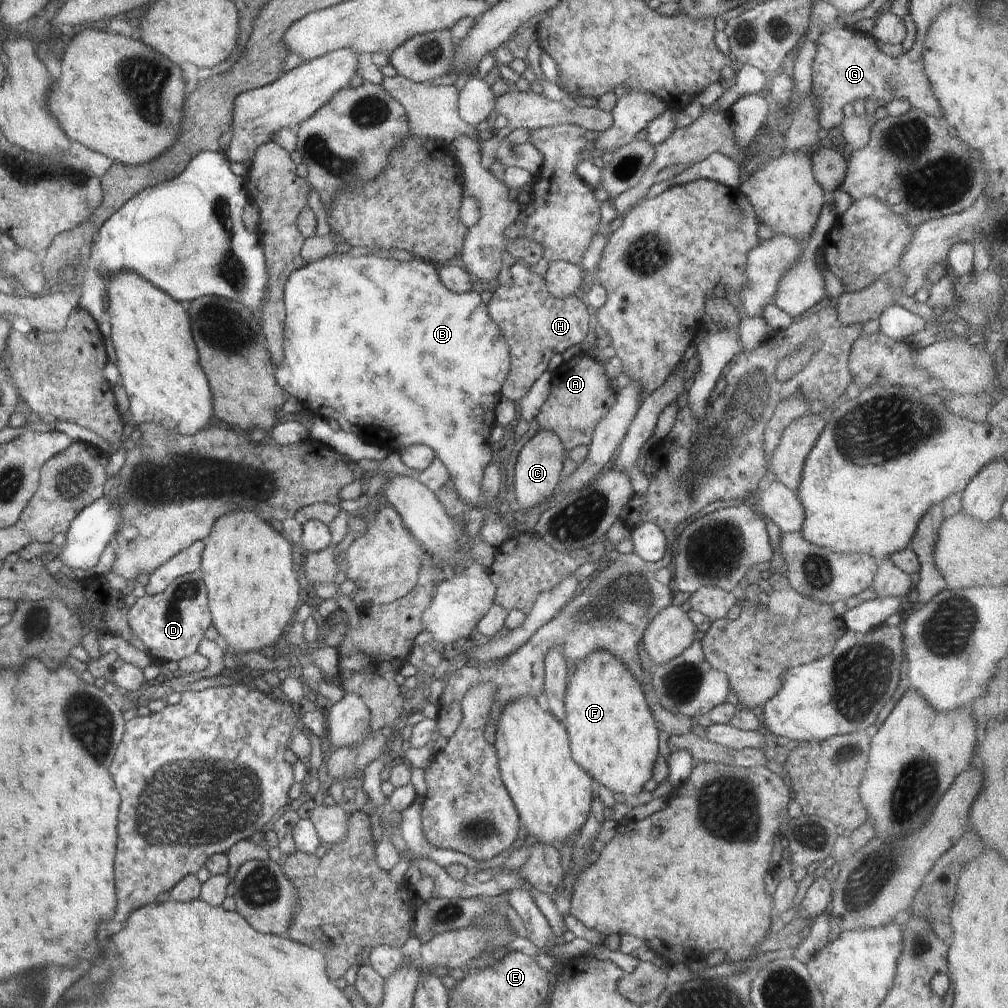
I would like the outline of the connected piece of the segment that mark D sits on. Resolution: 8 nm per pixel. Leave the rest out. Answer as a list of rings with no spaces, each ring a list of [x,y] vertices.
[[[200,572],[176,578],[162,593],[145,595],[130,607],[128,622],[136,640],[151,652],[158,663],[182,661],[195,654],[204,633],[212,624],[208,609],[207,589]]]

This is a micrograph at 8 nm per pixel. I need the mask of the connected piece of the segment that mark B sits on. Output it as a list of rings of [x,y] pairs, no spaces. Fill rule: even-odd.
[[[348,253],[339,254],[338,256],[329,255],[328,257],[322,258],[320,261],[306,263],[304,267],[297,269],[291,273],[291,276],[288,276],[286,283],[284,284],[283,289],[283,298],[284,298],[284,309],[285,309],[285,316],[284,316],[284,329],[283,329],[283,358],[281,364],[275,368],[275,380],[280,389],[291,395],[294,399],[297,399],[301,404],[303,409],[306,410],[307,413],[312,415],[314,418],[319,417],[322,419],[330,419],[336,420],[340,425],[340,429],[344,430],[345,432],[350,432],[355,436],[360,438],[360,441],[368,442],[369,444],[381,447],[386,449],[390,454],[391,453],[400,453],[402,448],[407,448],[411,445],[425,445],[428,446],[432,452],[435,453],[435,458],[438,458],[438,461],[441,461],[444,464],[444,467],[448,470],[448,473],[451,475],[451,480],[455,484],[455,490],[457,491],[457,495],[460,496],[460,499],[469,505],[474,507],[481,507],[486,508],[486,510],[495,503],[495,499],[491,499],[488,501],[481,492],[481,483],[483,482],[483,475],[486,471],[486,468],[491,464],[491,460],[493,457],[494,451],[492,450],[492,446],[490,446],[490,436],[493,432],[493,429],[498,425],[497,419],[495,416],[495,407],[499,404],[502,396],[501,391],[506,383],[506,380],[509,376],[509,369],[510,369],[510,354],[509,354],[509,347],[507,344],[507,339],[502,335],[500,328],[497,328],[497,325],[492,321],[492,318],[489,316],[487,312],[486,304],[482,301],[480,295],[476,292],[467,291],[466,293],[454,293],[450,290],[446,289],[446,286],[442,284],[440,281],[437,267],[430,261],[426,261],[416,257],[414,260],[410,260],[409,262],[400,262],[398,260],[389,259],[386,260],[384,258],[378,258],[378,256],[350,256]]]

